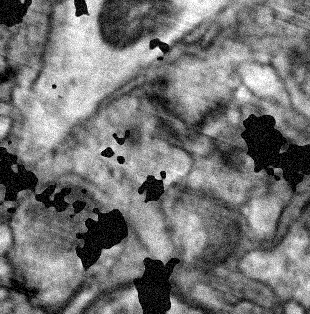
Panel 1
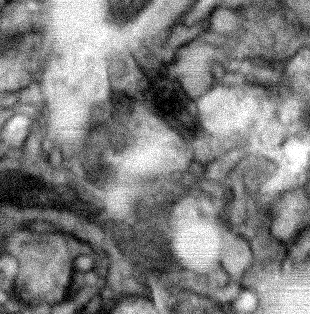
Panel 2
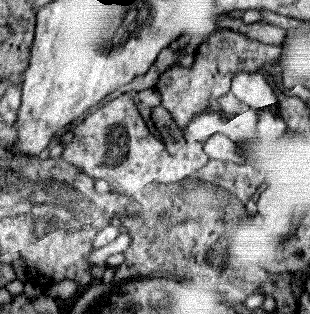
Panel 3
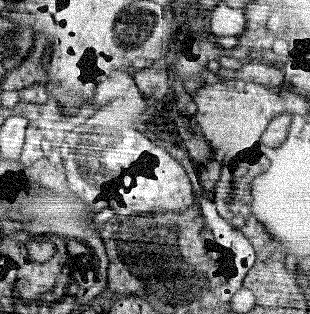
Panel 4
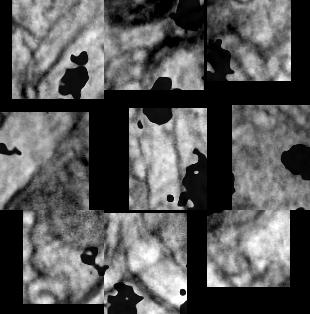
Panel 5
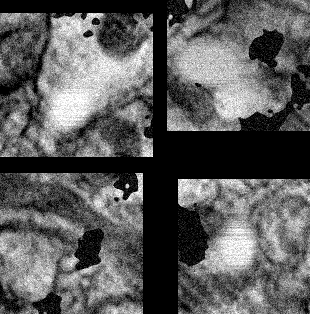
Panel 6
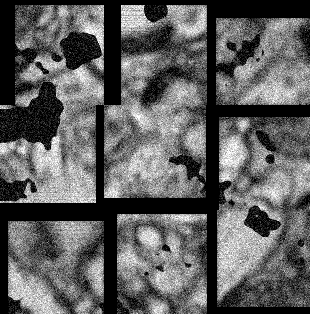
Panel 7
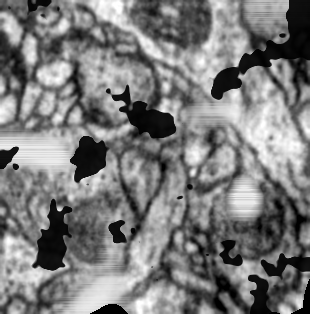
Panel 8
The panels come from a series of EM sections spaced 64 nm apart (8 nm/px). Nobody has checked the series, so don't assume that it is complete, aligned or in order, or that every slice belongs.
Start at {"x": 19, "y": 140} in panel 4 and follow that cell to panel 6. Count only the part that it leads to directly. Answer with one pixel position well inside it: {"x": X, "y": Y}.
{"x": 16, "y": 125}

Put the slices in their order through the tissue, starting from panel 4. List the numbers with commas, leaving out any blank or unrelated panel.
4, 2, 6, 3, 1, 8, 5, 7

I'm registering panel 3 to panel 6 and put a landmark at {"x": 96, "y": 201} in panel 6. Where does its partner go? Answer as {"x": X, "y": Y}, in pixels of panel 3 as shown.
{"x": 96, "y": 192}

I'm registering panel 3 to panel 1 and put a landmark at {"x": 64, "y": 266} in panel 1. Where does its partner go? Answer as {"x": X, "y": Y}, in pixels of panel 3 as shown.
{"x": 77, "y": 259}

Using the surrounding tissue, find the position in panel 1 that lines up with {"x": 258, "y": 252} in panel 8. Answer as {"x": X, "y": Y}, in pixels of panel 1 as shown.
{"x": 51, "y": 252}

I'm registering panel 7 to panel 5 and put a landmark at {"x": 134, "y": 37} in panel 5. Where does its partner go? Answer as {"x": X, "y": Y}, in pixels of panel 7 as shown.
{"x": 135, "y": 67}

